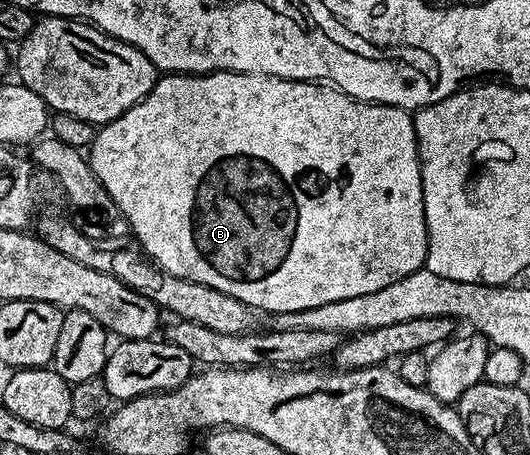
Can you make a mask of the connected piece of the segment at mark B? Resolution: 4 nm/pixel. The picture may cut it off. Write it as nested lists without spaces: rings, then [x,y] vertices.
[[[169,73],[160,76],[155,85],[129,111],[125,111],[108,125],[96,132],[89,146],[89,162],[97,179],[104,185],[105,191],[113,199],[119,209],[122,220],[131,224],[135,232],[134,240],[141,246],[142,252],[159,268],[178,277],[184,277],[197,283],[205,283],[209,287],[217,287],[217,291],[225,291],[225,295],[233,295],[233,299],[241,299],[241,303],[250,305],[256,311],[264,309],[267,315],[288,313],[289,311],[305,311],[313,307],[321,307],[325,303],[337,303],[337,299],[353,299],[357,295],[369,295],[369,291],[381,291],[381,287],[389,287],[397,279],[409,275],[413,271],[424,268],[427,260],[427,224],[425,223],[425,199],[423,198],[423,180],[419,163],[419,144],[415,138],[415,123],[412,114],[396,105],[376,105],[374,101],[359,101],[355,97],[342,93],[330,83],[318,81],[290,81],[284,77],[261,75],[260,73]]]

